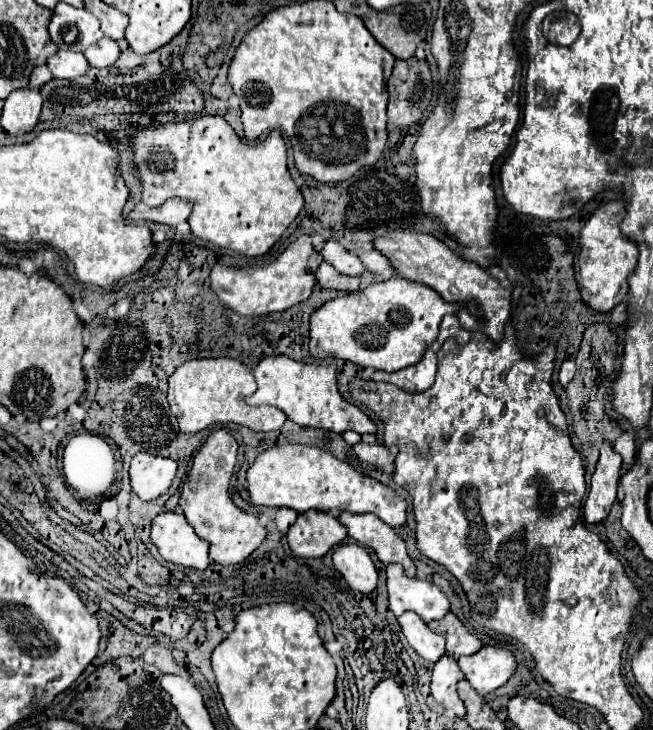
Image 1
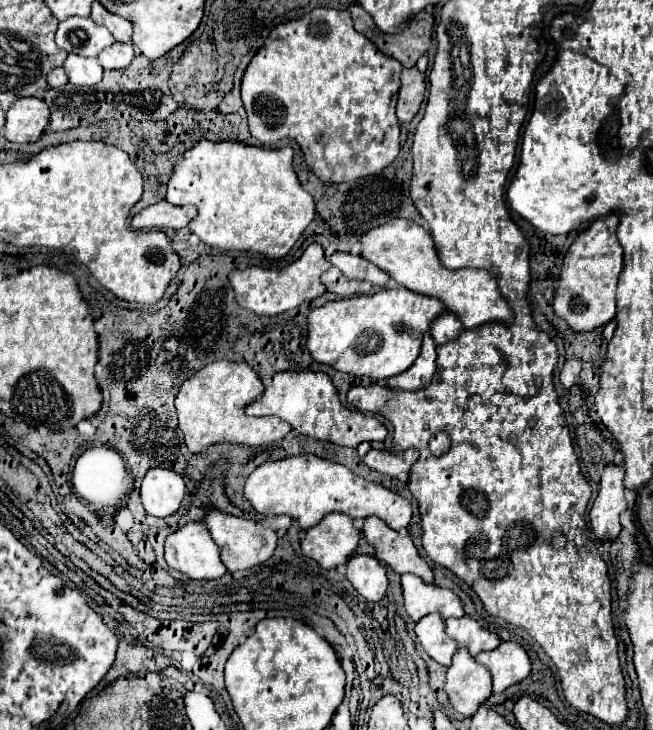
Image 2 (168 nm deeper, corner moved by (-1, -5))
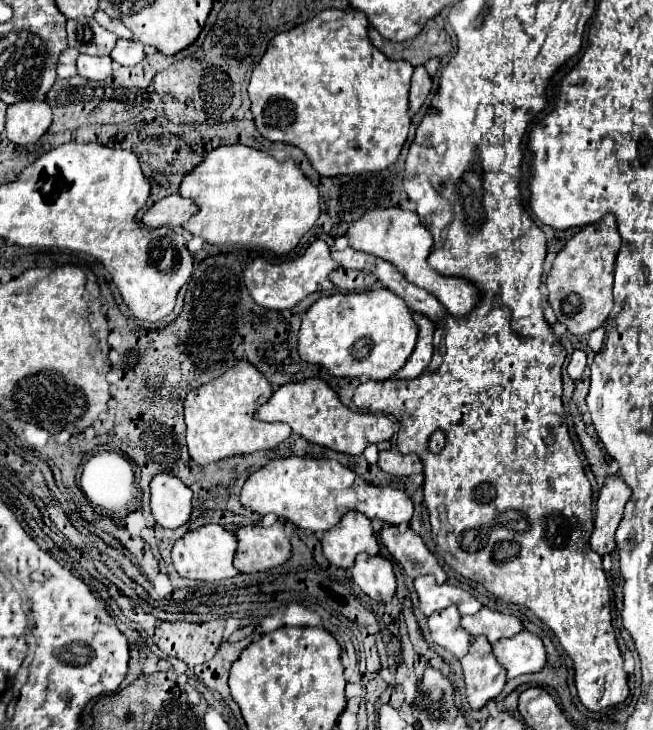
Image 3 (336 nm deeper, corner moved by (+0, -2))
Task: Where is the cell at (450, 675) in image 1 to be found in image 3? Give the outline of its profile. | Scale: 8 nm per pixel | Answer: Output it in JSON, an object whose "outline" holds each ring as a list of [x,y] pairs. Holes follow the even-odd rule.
{"outline":[[[486,637],[472,639],[472,647],[468,649],[468,655],[460,659],[460,665],[464,673],[466,699],[472,709],[482,709],[486,701],[500,695],[506,677]]]}

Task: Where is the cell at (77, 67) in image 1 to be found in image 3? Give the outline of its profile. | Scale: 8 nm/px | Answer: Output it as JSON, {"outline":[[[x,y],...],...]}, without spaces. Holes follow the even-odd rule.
{"outline":[[[78,55],[78,75],[92,81],[102,81],[110,77],[110,57],[92,57],[92,55]]]}

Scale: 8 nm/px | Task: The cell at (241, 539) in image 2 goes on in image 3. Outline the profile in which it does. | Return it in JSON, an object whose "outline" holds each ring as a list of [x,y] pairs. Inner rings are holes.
{"outline":[[[274,523],[272,527],[244,525],[236,527],[238,539],[234,567],[240,573],[266,571],[282,565],[290,557],[290,541],[284,535],[284,525]]]}

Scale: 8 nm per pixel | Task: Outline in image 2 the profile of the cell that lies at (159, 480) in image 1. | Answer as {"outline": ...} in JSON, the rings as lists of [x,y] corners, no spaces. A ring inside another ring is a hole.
{"outline":[[[153,468],[145,474],[141,484],[141,500],[147,514],[157,518],[167,518],[181,508],[185,498],[183,478],[165,468]]]}

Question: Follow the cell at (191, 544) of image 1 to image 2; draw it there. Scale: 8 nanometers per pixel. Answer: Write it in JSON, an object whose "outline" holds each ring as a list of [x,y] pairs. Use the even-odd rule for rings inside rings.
{"outline":[[[203,522],[175,530],[165,542],[165,560],[173,570],[193,580],[217,580],[227,572],[221,562],[221,548],[213,542]]]}

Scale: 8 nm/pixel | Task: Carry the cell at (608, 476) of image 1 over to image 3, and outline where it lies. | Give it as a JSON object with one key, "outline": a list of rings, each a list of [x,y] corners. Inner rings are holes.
{"outline":[[[608,475],[598,501],[596,501],[596,517],[594,517],[594,531],[590,537],[590,547],[600,553],[612,553],[616,549],[616,529],[618,523],[622,519],[622,511],[626,501],[630,499],[632,491],[630,487],[624,483],[624,479],[620,479],[618,475]]]}

